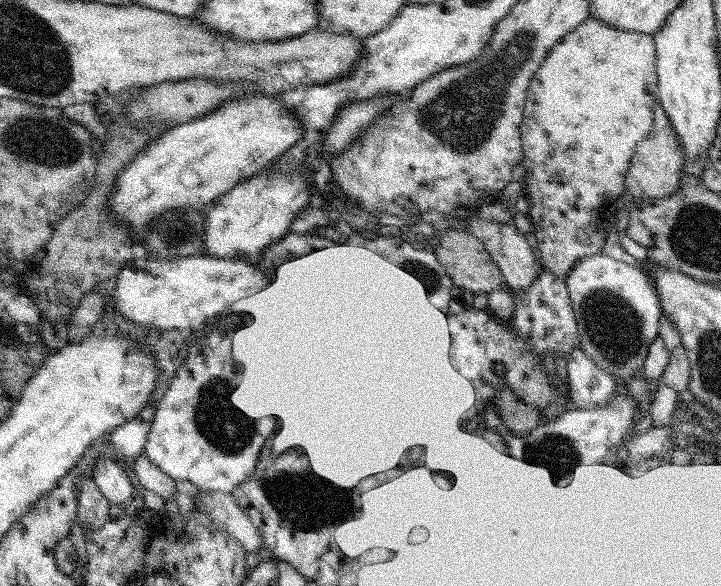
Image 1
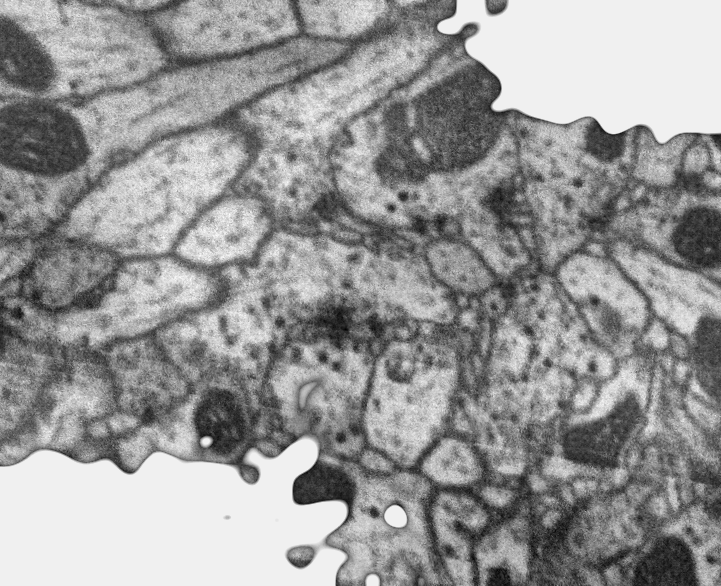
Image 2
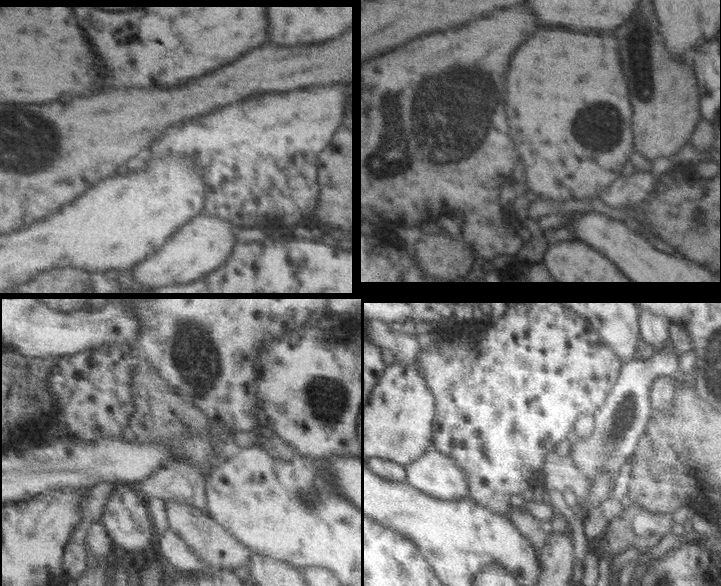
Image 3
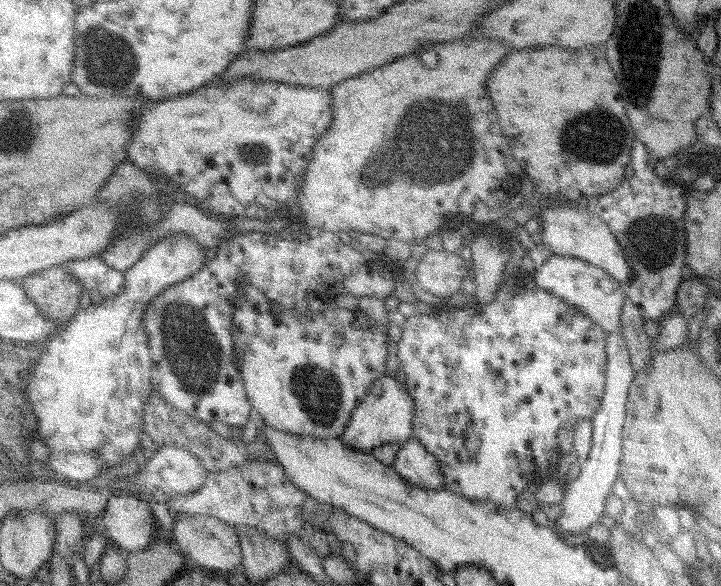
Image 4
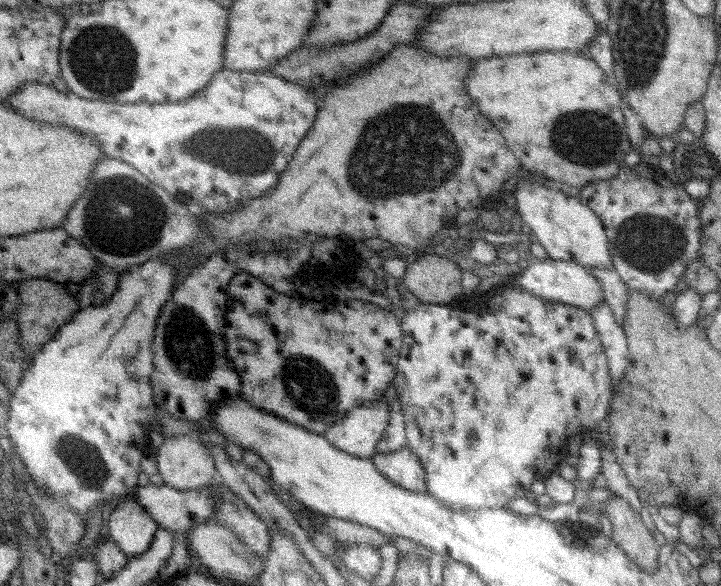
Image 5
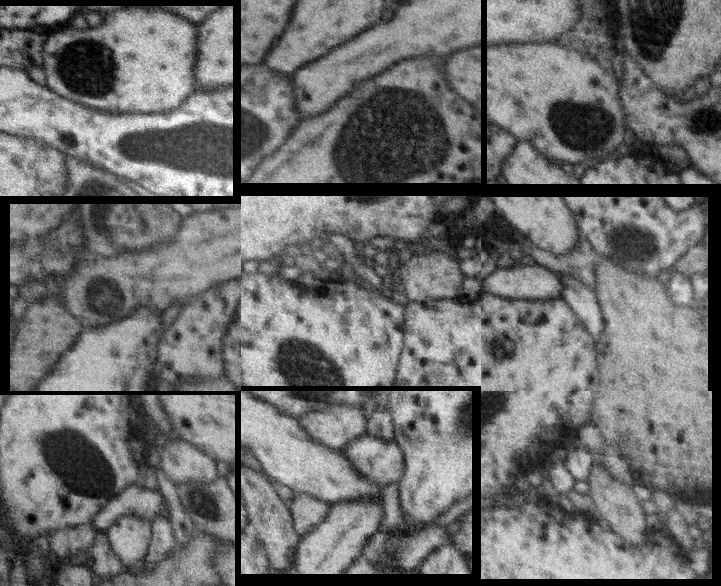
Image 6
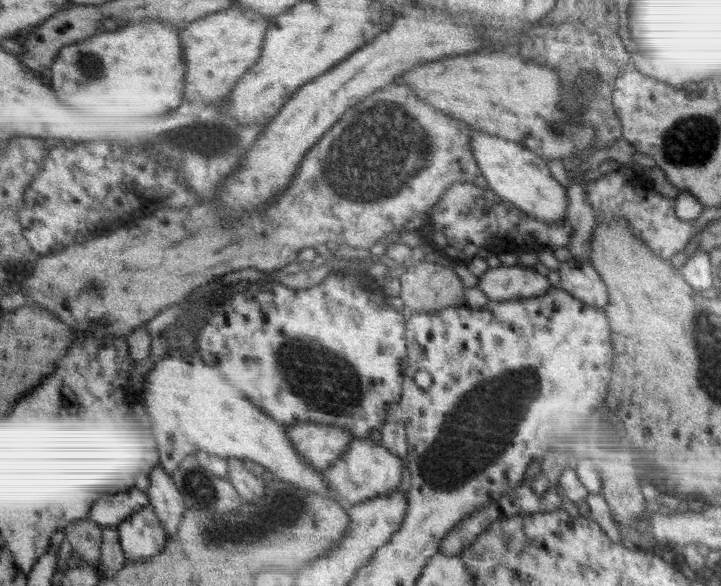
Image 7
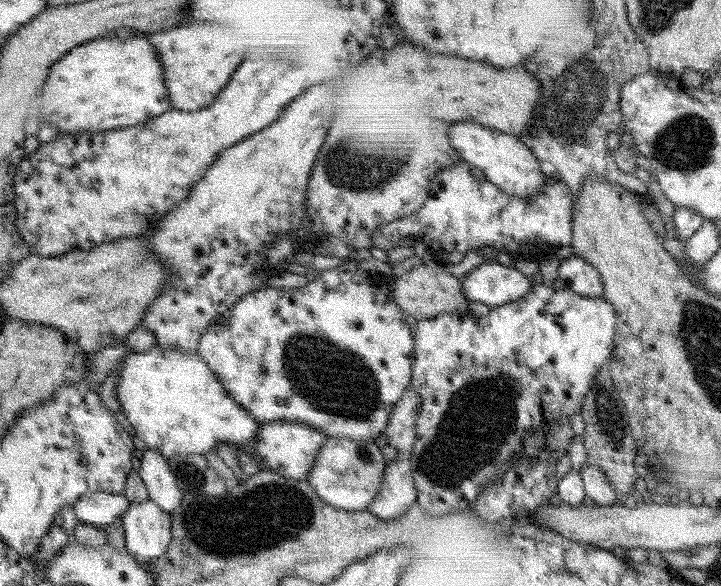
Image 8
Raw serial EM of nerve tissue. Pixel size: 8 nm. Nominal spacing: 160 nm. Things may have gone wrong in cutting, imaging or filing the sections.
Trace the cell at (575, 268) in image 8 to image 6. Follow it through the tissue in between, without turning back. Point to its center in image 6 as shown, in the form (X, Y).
(581, 299)

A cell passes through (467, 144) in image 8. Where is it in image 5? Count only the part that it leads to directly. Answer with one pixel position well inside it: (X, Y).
(568, 230)

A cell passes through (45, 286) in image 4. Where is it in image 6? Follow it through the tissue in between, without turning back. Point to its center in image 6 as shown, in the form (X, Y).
(48, 331)

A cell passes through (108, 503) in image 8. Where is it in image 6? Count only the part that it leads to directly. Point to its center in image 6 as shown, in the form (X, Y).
(149, 504)

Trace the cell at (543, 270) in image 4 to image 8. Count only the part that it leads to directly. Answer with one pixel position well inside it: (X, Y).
(494, 285)

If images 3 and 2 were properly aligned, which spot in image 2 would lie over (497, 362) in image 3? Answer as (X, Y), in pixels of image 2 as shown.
(494, 352)

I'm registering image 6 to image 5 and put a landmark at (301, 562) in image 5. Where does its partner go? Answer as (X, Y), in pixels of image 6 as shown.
(292, 549)

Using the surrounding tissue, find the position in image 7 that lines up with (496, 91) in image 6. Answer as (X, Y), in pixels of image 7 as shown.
(490, 103)

